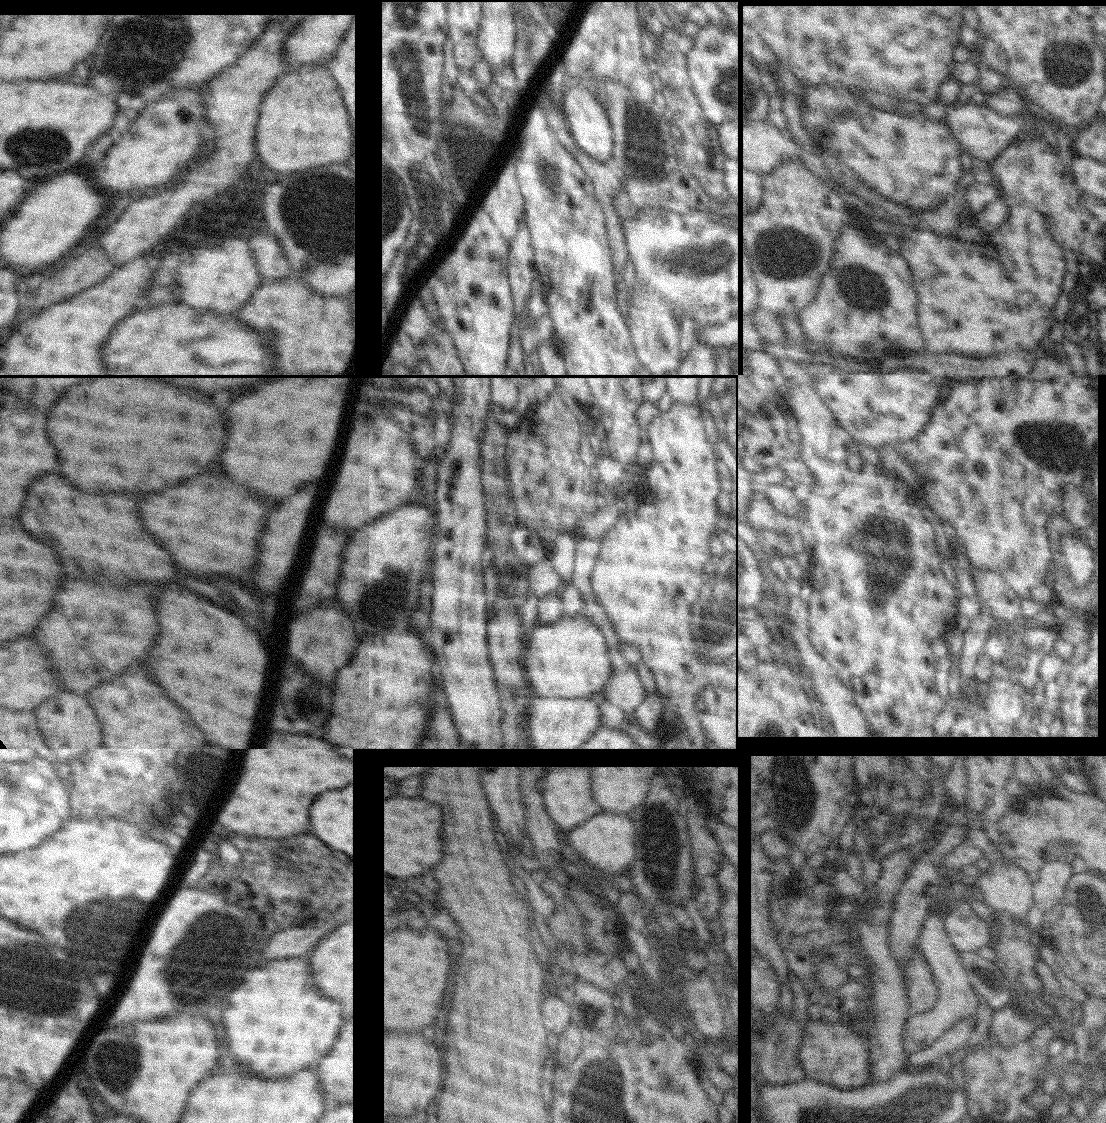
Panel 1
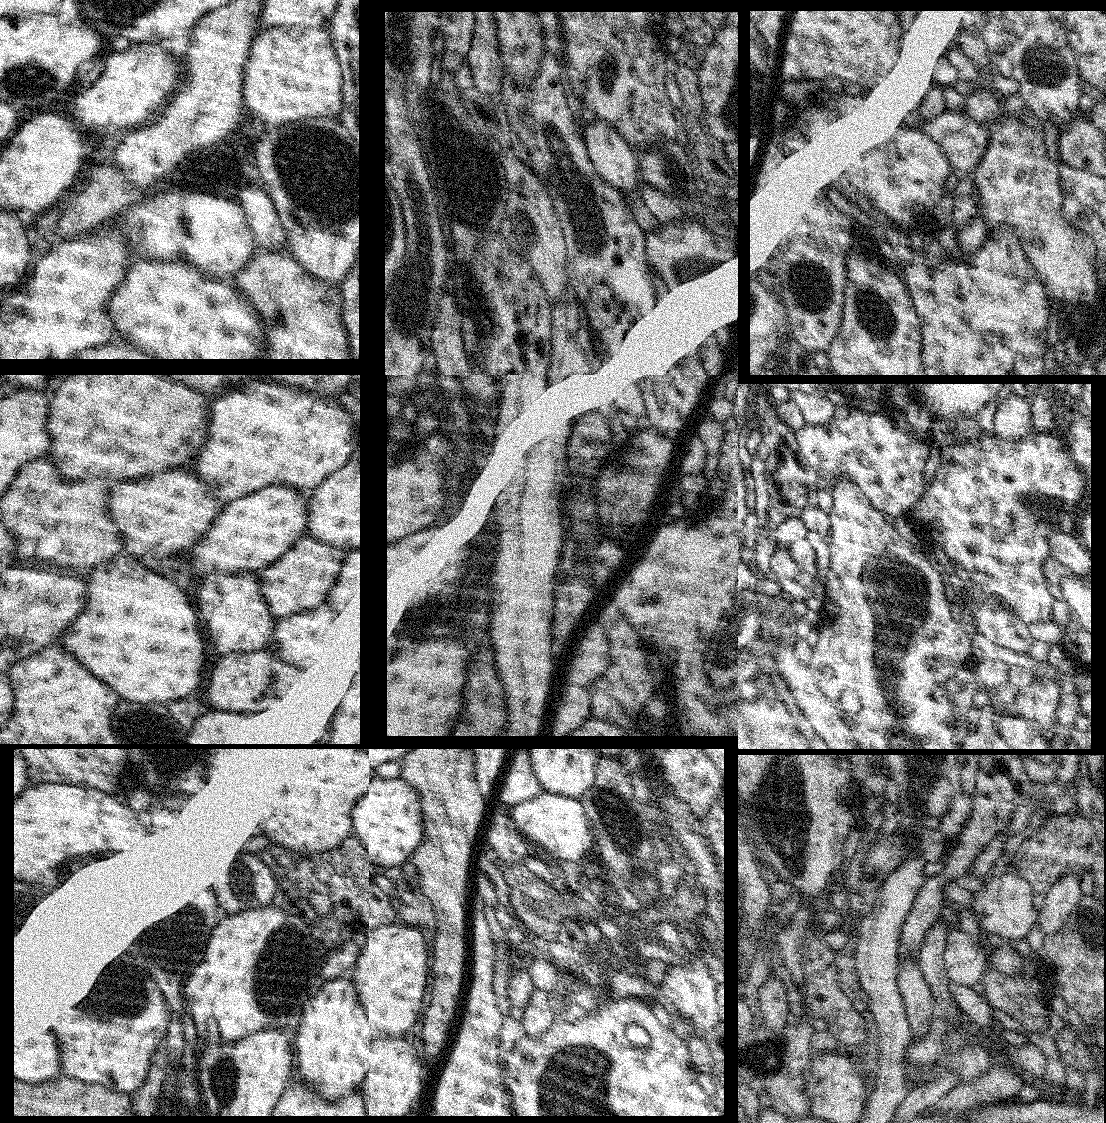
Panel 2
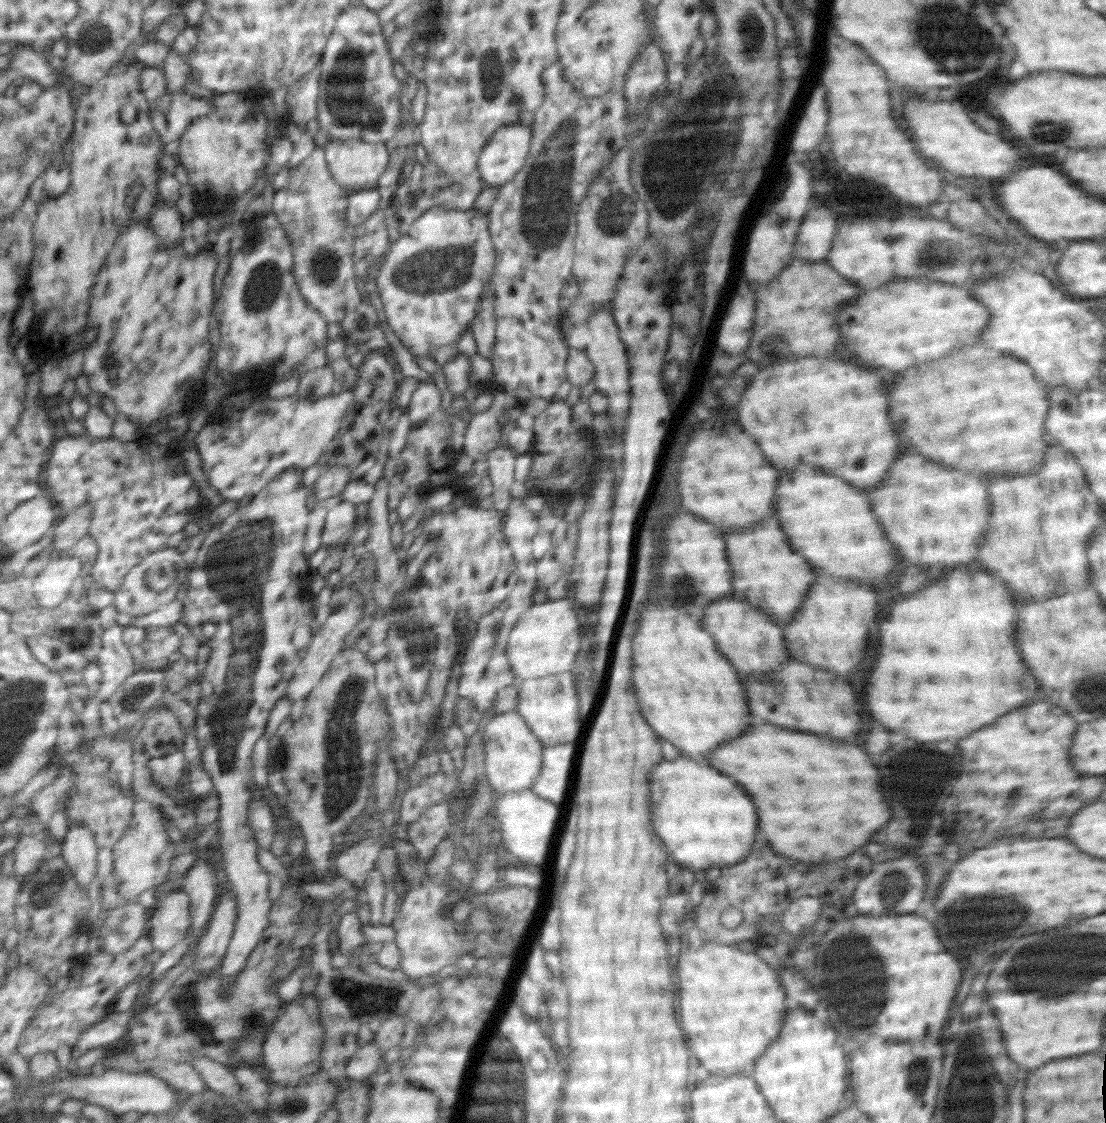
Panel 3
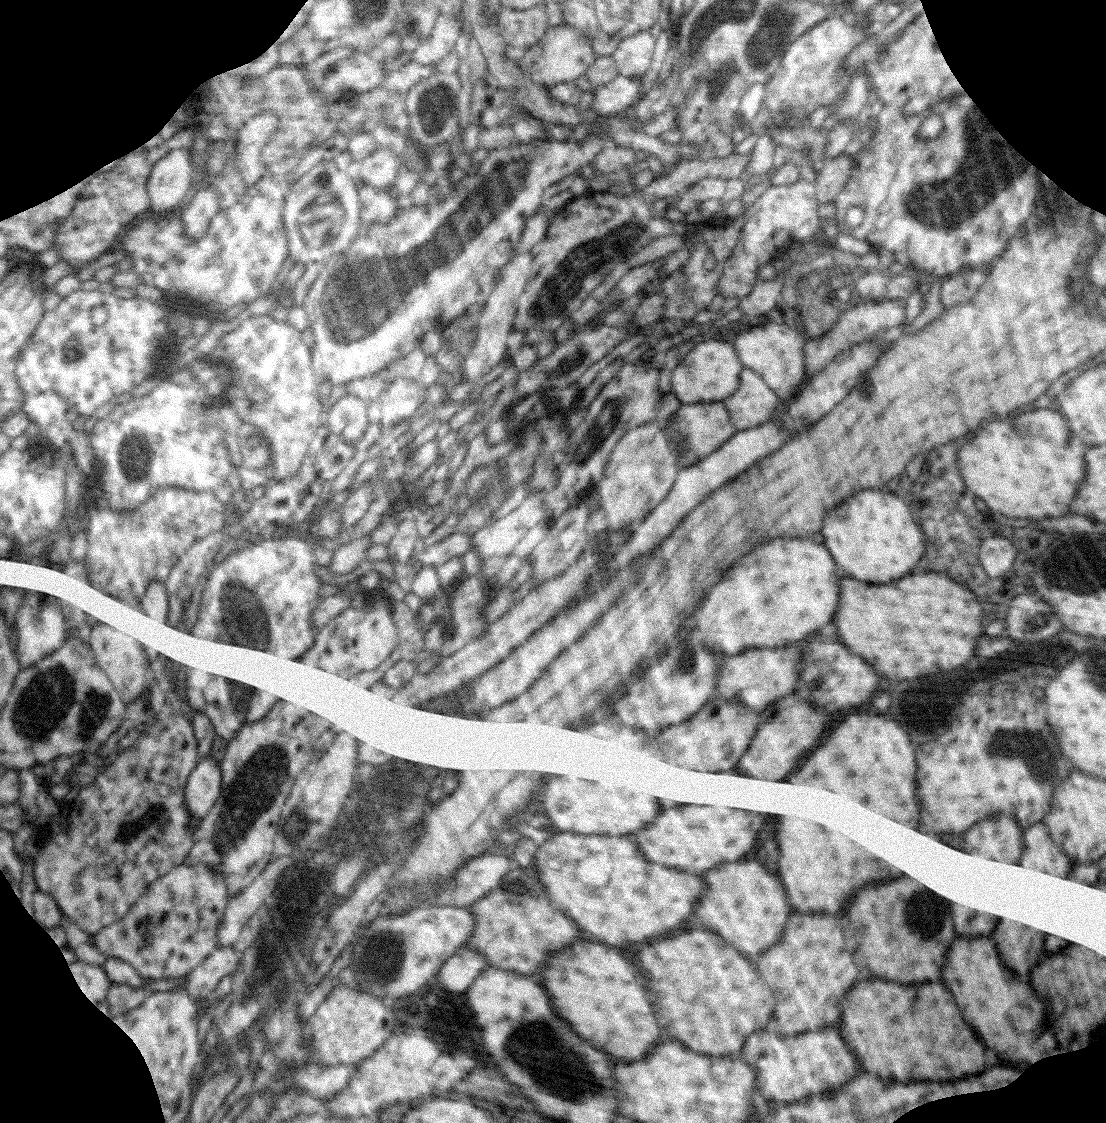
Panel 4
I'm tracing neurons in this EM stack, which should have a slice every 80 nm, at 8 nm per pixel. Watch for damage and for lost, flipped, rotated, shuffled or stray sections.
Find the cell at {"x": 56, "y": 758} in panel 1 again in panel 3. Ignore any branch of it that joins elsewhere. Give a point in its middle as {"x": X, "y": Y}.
{"x": 1097, "y": 747}

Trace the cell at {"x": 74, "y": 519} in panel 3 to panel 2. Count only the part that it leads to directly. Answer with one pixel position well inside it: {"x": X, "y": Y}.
{"x": 1065, "y": 549}

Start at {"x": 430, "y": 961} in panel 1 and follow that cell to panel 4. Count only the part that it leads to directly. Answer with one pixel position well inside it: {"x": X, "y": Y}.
{"x": 1023, "y": 468}

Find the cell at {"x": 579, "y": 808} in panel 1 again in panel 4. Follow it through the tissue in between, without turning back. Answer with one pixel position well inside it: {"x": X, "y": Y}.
{"x": 754, "y": 402}

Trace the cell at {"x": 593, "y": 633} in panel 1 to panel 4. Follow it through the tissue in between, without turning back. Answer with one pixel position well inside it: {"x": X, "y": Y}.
{"x": 639, "y": 475}

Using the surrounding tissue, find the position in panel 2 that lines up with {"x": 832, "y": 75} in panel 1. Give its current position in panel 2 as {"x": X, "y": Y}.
{"x": 799, "y": 65}

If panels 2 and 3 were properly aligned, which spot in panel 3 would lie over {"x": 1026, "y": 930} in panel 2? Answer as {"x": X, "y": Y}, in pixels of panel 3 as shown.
{"x": 109, "y": 896}

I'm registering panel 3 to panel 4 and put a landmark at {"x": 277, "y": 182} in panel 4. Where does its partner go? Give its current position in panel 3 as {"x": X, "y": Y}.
{"x": 105, "y": 573}

